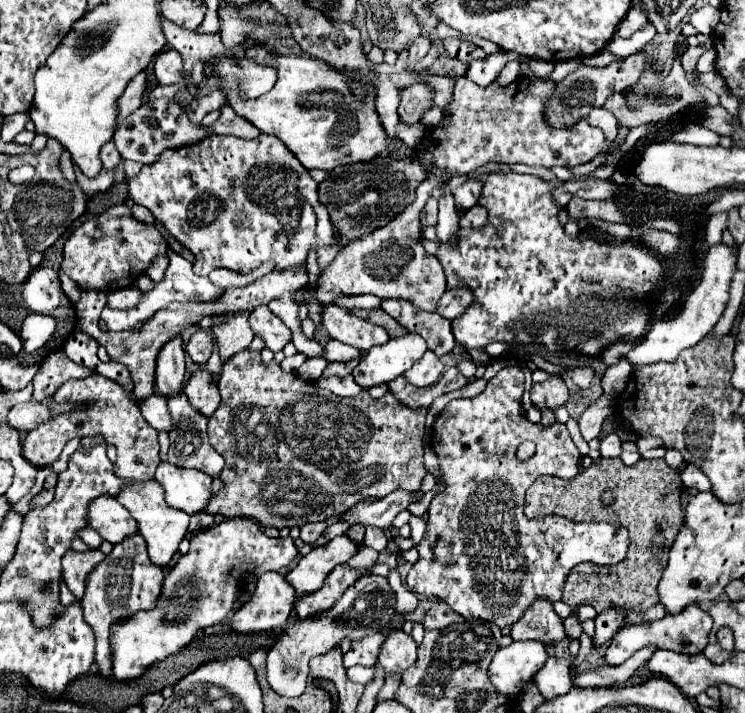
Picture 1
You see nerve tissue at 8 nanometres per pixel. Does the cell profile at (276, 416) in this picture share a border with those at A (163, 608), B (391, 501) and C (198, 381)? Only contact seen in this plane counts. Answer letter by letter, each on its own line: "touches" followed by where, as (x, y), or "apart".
A: touches (248, 518)
B: touches (393, 491)
C: touches (219, 402)

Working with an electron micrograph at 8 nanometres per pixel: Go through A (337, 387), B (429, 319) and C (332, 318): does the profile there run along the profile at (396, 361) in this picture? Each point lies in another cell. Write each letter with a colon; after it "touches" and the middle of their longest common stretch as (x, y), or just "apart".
A: touches (356, 383)
B: touches (420, 336)
C: touches (378, 345)

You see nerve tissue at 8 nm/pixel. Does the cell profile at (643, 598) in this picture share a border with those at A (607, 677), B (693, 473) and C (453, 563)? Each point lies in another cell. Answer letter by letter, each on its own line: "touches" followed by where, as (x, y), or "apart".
A: apart
B: touches (681, 479)
C: touches (578, 522)

